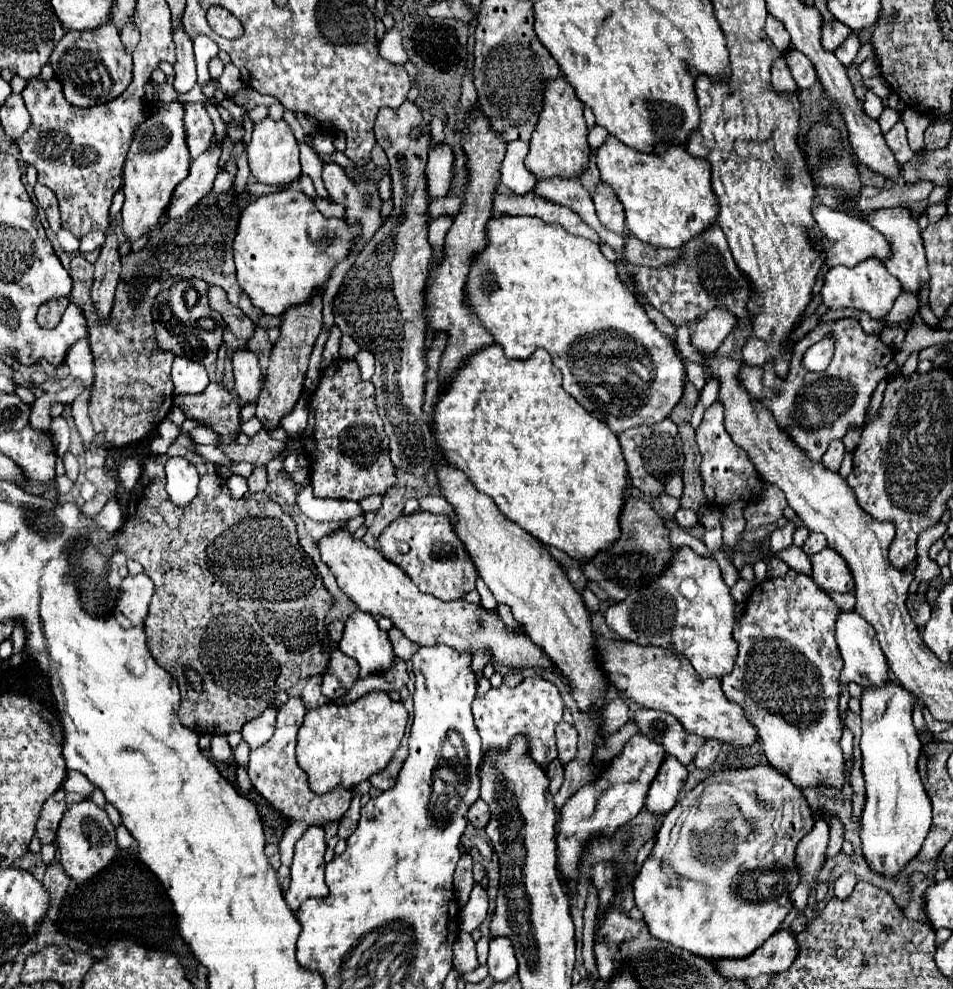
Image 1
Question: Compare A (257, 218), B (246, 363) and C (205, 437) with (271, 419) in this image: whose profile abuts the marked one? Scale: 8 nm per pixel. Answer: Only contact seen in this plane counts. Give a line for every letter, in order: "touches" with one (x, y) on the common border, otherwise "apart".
A: touches (301, 303)
B: touches (261, 389)
C: apart

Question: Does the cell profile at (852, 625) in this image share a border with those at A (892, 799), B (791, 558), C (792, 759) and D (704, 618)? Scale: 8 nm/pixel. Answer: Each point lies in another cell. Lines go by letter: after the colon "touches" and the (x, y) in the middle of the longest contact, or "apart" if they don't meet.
A: touches (876, 684)
B: apart
C: touches (838, 649)
D: apart

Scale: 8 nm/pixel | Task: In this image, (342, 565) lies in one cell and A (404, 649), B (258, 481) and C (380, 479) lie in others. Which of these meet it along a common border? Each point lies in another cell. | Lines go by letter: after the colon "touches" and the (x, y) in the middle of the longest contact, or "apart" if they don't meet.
A: touches (405, 635)
B: apart
C: apart

